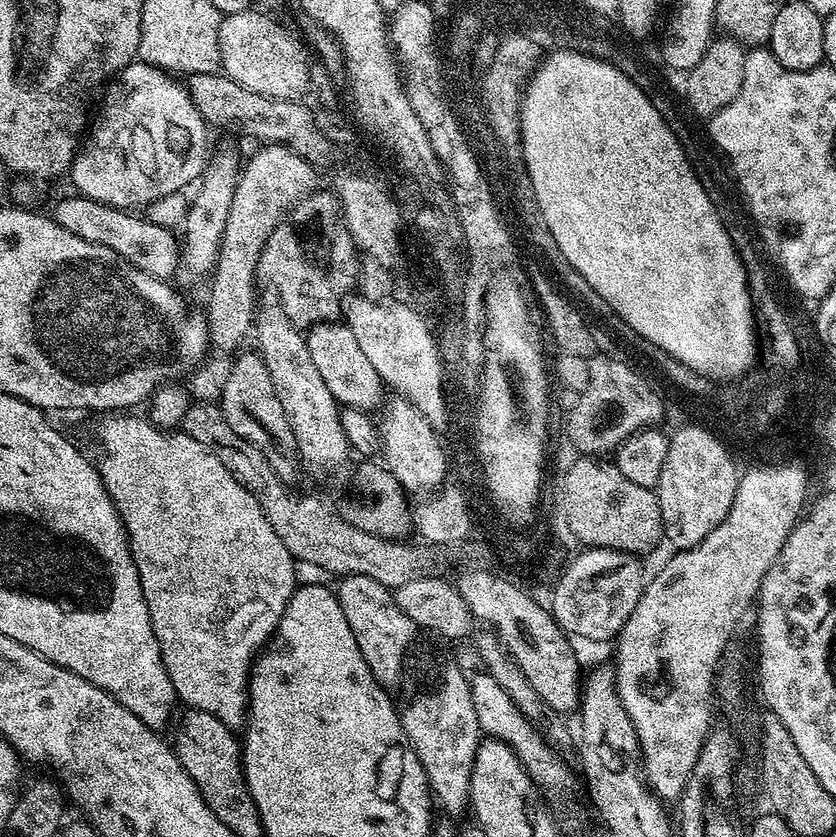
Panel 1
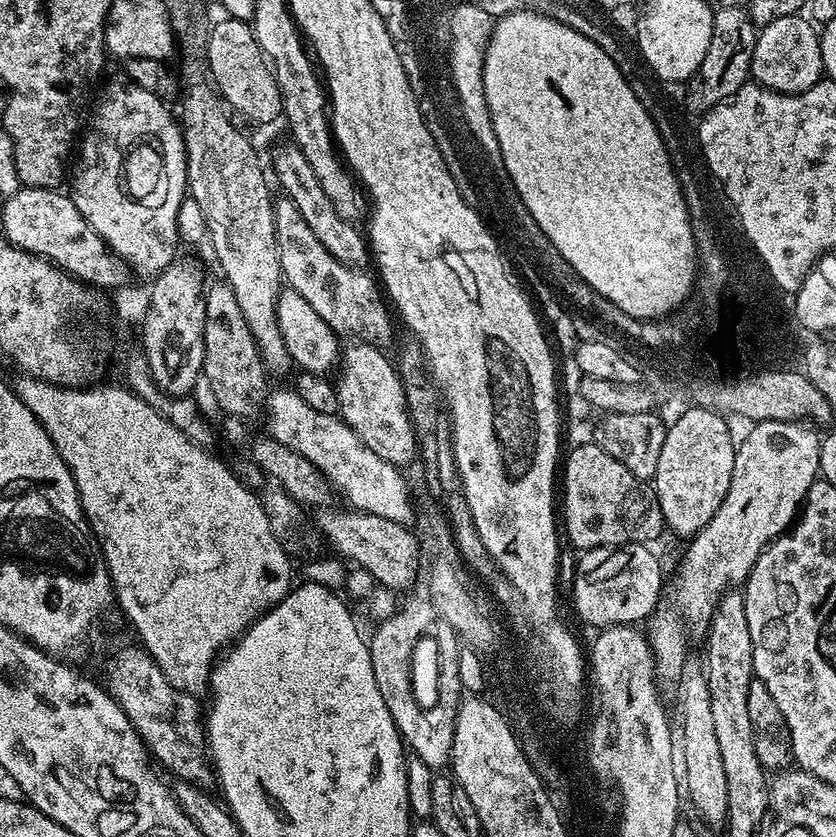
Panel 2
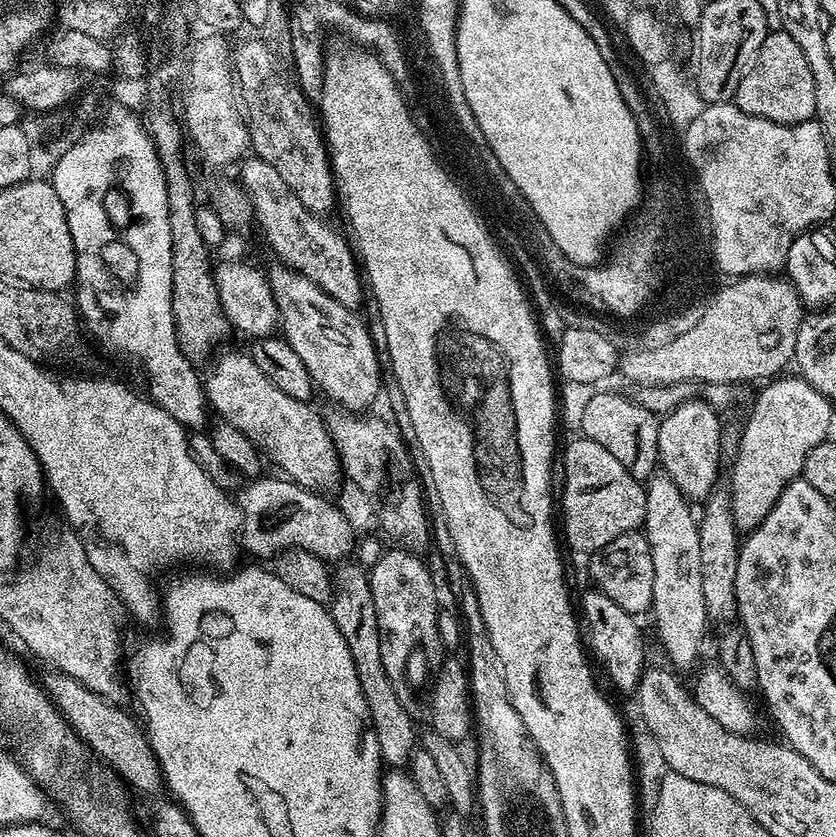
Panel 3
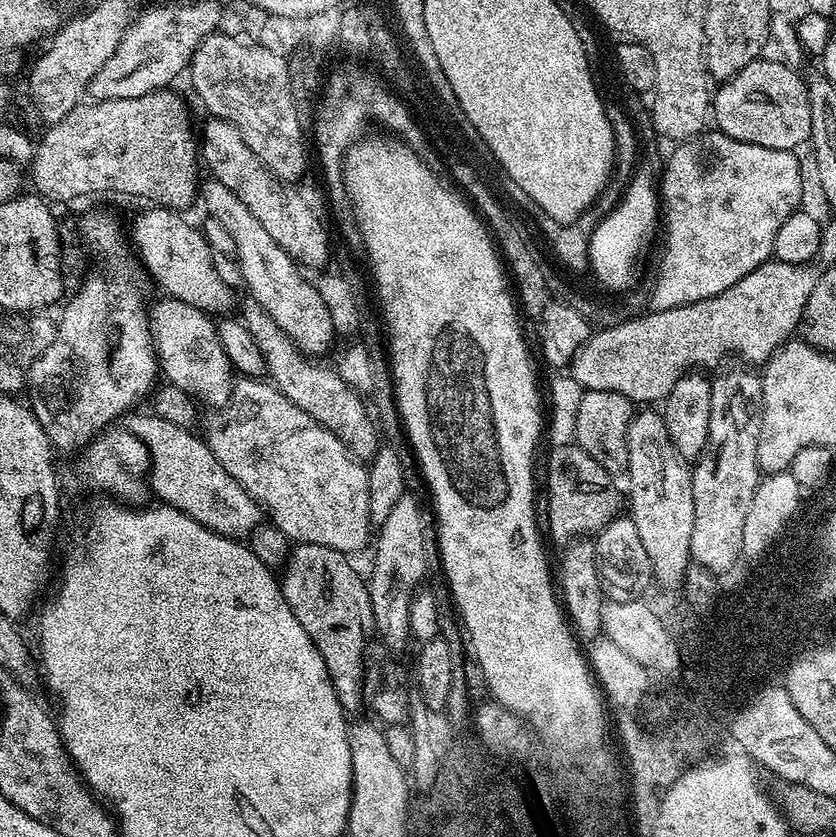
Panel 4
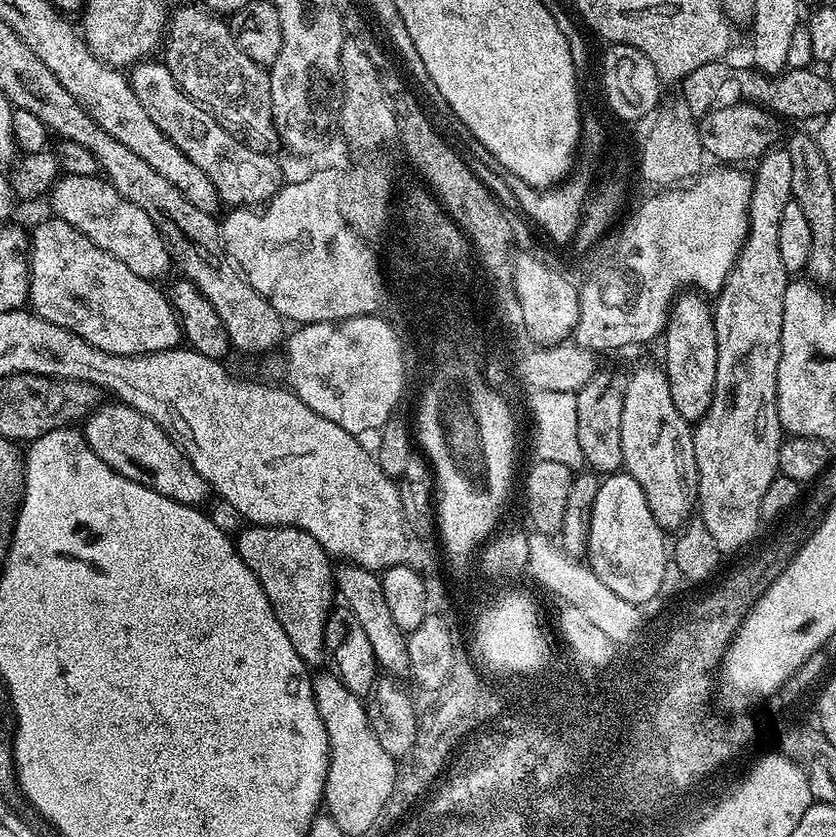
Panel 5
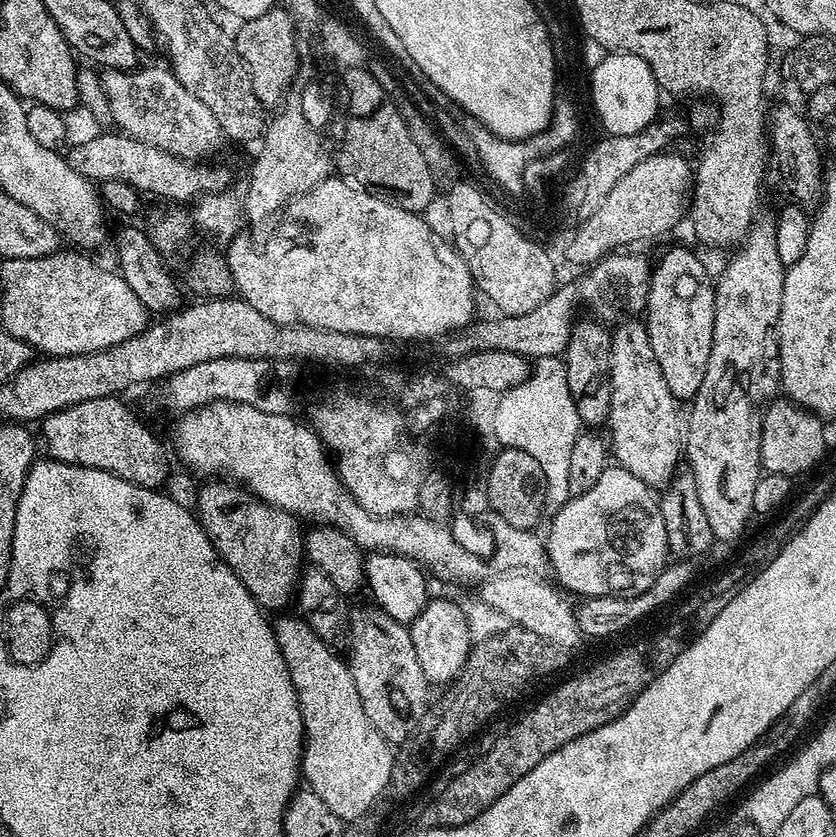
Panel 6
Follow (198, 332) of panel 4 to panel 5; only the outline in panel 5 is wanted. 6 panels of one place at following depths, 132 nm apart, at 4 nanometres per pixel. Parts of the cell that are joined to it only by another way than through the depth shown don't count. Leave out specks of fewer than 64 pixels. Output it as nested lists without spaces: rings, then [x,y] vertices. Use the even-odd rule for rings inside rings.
[[[49,219],[30,232],[27,303],[35,315],[80,336],[93,348],[115,356],[143,356],[145,352],[163,352],[181,343],[183,328],[178,313],[153,281],[134,274],[129,266],[124,266],[118,258],[100,249],[86,234],[64,220]]]

